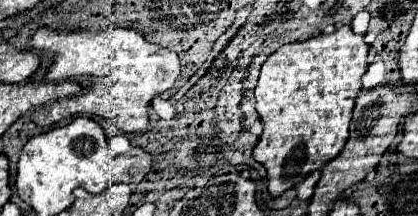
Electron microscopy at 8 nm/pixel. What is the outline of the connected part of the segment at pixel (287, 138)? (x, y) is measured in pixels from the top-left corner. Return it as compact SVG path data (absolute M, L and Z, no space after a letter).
M341 26L331 34L313 36L307 42L283 44L263 64L255 88L263 134L253 150L253 158L267 170L267 188L273 198L281 196L289 188L295 188L307 174L321 170L323 164L339 156L339 152L343 150L349 138L349 122L355 98L361 90L361 76L367 70L367 56L369 46L363 42L363 36L353 34L349 26Z

